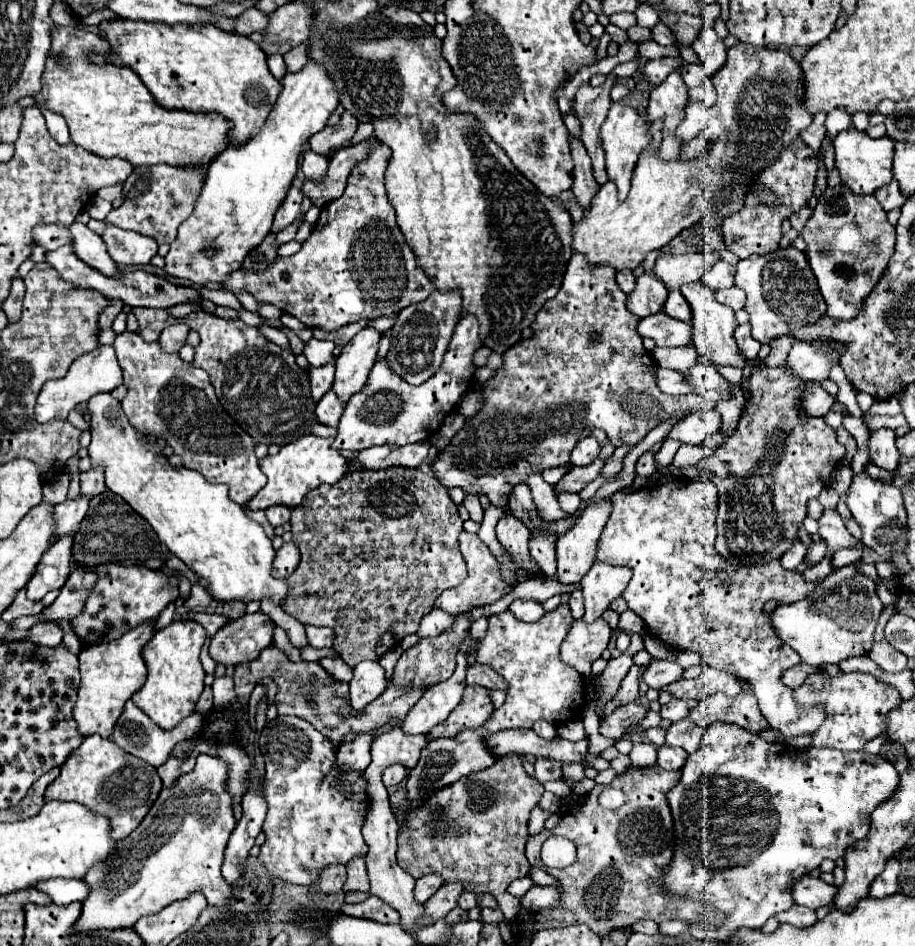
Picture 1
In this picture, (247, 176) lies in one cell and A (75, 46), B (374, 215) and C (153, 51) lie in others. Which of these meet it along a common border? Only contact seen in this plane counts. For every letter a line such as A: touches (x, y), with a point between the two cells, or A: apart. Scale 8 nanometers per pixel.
A: touches (219, 154)
B: touches (229, 275)
C: touches (264, 121)

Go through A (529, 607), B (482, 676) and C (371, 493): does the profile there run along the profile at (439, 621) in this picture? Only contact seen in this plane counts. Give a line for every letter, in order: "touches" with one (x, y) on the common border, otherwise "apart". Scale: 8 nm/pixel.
A: apart
B: apart
C: touches (422, 619)

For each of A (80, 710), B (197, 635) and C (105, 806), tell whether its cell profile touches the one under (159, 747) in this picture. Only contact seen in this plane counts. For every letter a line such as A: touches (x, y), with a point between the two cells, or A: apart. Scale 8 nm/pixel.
A: touches (119, 716)
B: touches (154, 721)
C: touches (133, 754)

